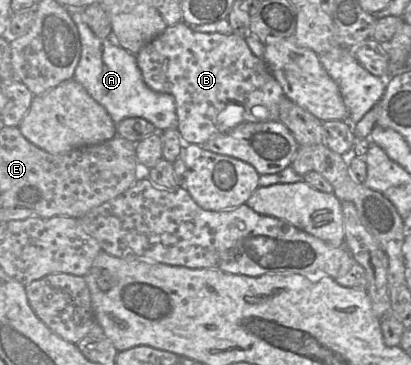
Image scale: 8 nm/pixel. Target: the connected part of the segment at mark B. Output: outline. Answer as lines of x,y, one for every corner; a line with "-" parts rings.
180,22
168,26
136,54
144,82
155,92
174,97
178,118
177,131
184,144
204,144
211,136
230,131
241,123
279,120
279,103
284,91
263,58
256,57
245,38
236,34
201,33

